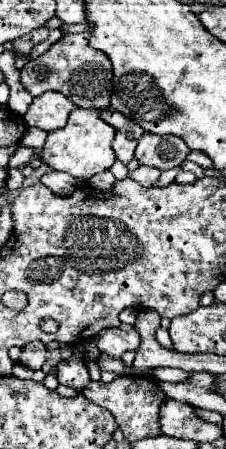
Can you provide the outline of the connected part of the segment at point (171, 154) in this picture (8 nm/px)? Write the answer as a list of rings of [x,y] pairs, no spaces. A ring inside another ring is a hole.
[[[144,133],[138,141],[134,157],[142,165],[150,165],[160,171],[166,171],[166,169],[174,169],[182,165],[188,153],[190,153],[188,145],[176,135]]]

